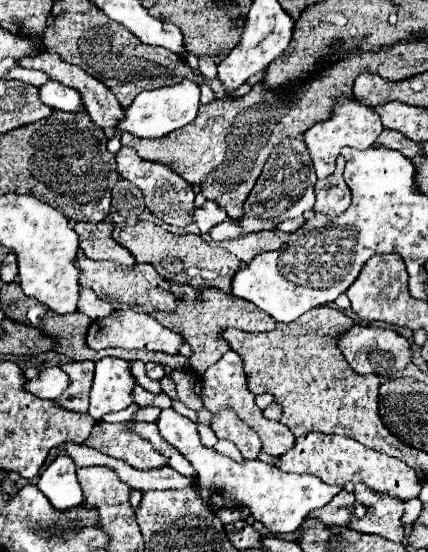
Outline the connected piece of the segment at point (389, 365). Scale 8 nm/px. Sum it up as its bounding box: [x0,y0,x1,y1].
[338,324,412,378]

